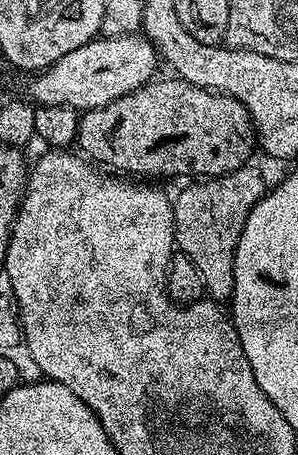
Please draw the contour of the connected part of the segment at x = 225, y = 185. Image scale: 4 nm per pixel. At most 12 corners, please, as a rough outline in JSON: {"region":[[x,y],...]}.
{"region":[[253,167],[174,195],[175,245],[239,238],[269,189]]}

